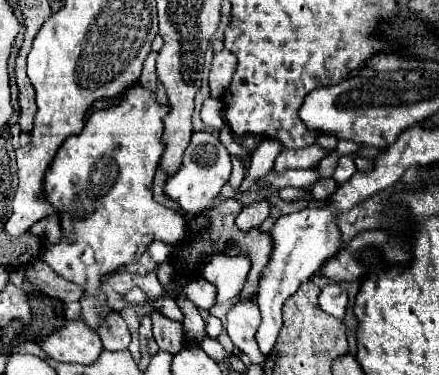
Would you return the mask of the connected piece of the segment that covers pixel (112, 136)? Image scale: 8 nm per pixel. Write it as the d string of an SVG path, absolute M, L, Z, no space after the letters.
M136 85L136 89L130 89L128 95L122 97L120 105L104 109L104 111L96 111L86 121L84 129L78 135L68 137L60 145L46 173L44 189L46 189L48 201L62 213L64 237L60 239L60 243L48 245L44 261L54 271L58 271L58 275L66 277L68 281L85 289L85 296L80 300L82 321L90 325L92 329L98 329L98 313L104 313L110 309L101 289L102 277L108 271L116 271L128 263L134 263L156 239L164 243L180 243L186 237L184 217L178 211L156 203L152 195L154 173L164 153L162 117L166 115L166 111L168 111L168 105L160 105L156 101L154 91L148 91Z

